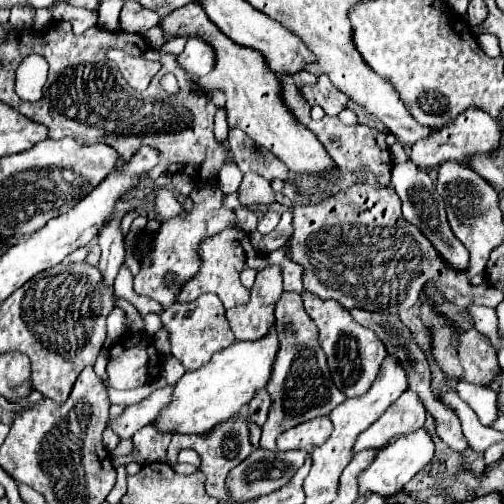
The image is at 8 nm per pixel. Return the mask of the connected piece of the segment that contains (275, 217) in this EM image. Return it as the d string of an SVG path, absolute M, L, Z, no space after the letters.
M269 210L261 220L259 220L259 226L257 226L257 230L261 232L261 234L269 234L275 226L277 226L277 222L279 222L279 212L273 212L273 210Z

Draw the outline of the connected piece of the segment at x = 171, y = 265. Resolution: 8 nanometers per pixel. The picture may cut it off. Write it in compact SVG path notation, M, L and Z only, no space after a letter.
M217 186L193 188L193 192L189 196L195 202L195 210L189 212L183 220L177 218L177 220L165 222L159 228L159 234L155 236L155 262L147 270L141 270L135 276L135 292L157 300L163 308L175 304L181 288L199 272L199 268L201 268L199 244L205 238L227 228L229 224L237 224L235 212L223 208L223 204L221 204L223 192Z

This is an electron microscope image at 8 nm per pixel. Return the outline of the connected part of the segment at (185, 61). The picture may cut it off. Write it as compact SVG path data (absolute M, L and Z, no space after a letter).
M191 38L185 44L185 50L177 56L177 64L181 70L201 78L213 70L215 54L211 52L211 46L207 46L201 38Z

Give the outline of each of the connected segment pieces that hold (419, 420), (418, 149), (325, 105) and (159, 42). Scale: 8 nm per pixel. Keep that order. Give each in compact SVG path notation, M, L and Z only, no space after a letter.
M407 390L395 404L387 408L387 412L371 424L363 434L359 434L355 442L355 452L361 452L365 448L383 448L393 436L401 436L407 432L413 432L425 424L425 406L421 398Z
M471 108L471 110L465 110L455 122L451 122L451 126L435 130L431 138L415 142L411 146L409 162L413 162L419 168L437 166L443 160L455 160L455 162L467 164L469 158L473 158L475 154L491 154L499 146L501 146L501 126L489 114L483 114L481 110Z
M323 74L313 88L305 86L305 88L301 88L301 92L303 92L305 100L311 106L319 104L325 110L325 114L335 114L337 116L347 106L347 102L349 102L349 96L343 94L341 90L337 90L331 84L331 80L329 80L327 74Z
M153 26L151 30L147 30L145 32L145 40L147 40L147 44L151 46L151 48L159 48L159 46L163 46L167 40L163 38L163 32L161 32L161 26Z

